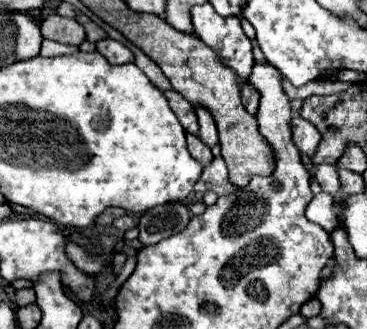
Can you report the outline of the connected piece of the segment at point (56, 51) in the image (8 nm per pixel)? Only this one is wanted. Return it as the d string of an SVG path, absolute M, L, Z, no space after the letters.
M44 39L44 41L42 41L40 55L42 55L42 57L56 57L56 55L66 55L66 53L76 53L76 51L78 51L78 47L60 45L60 43L56 43L56 41Z

